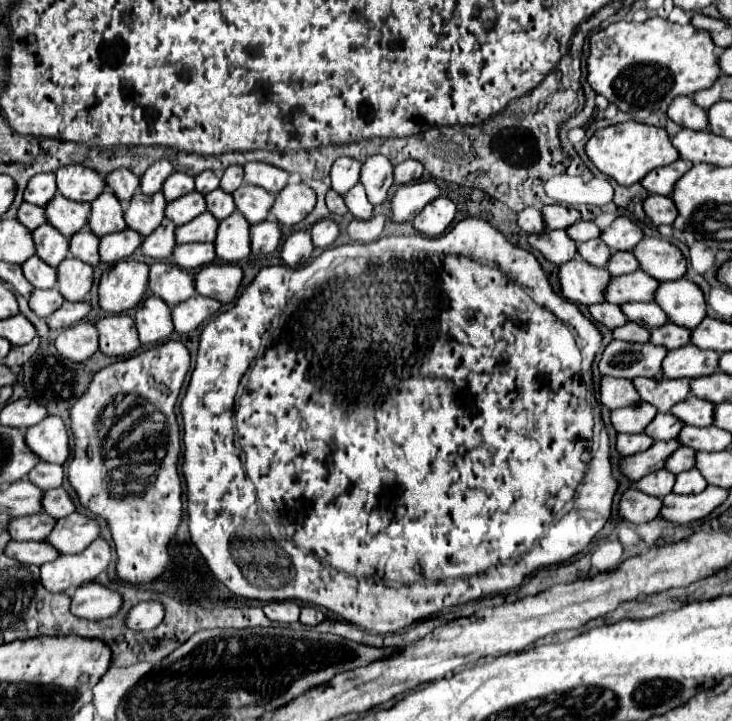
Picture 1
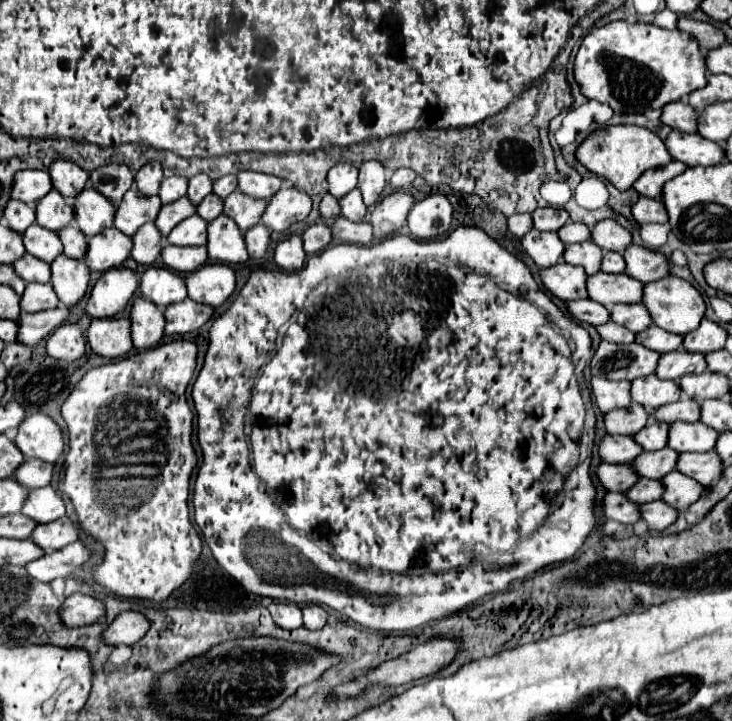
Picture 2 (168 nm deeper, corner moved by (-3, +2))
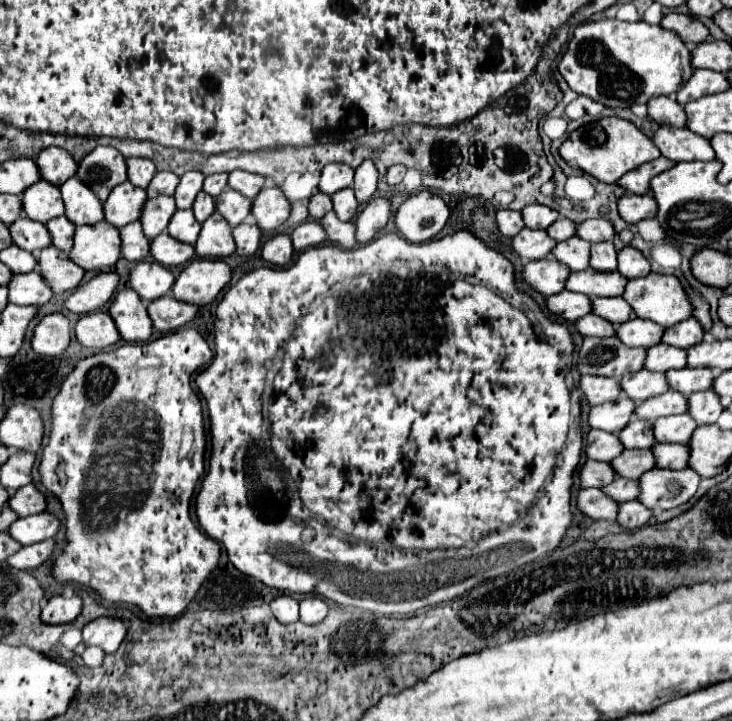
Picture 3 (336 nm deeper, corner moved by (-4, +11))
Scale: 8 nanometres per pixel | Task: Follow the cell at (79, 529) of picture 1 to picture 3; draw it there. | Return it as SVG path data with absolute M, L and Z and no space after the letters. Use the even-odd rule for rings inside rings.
M42 512L28 518L18 518L12 528L8 528L8 534L20 542L22 546L30 546L34 542L42 542L46 538L54 538L60 530L60 522L54 514Z

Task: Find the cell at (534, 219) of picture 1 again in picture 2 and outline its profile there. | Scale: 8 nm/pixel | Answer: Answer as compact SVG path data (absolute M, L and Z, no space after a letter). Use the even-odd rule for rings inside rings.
M521 213L521 215L511 215L509 217L509 231L517 237L523 237L531 227L533 227L531 213Z

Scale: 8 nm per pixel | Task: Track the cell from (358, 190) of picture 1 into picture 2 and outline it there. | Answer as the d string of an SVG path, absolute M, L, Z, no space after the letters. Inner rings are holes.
M359 189L349 191L343 197L343 201L339 199L339 205L341 205L341 215L351 221L363 221L365 213L367 213L367 205L363 205L363 197L361 197Z

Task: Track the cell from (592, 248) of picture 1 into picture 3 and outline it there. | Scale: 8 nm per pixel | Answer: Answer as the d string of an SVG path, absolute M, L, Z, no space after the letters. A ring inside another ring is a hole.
M572 236L564 242L558 242L554 250L550 252L560 264L566 264L570 270L584 270L588 268L590 260L590 244L580 240L578 236Z

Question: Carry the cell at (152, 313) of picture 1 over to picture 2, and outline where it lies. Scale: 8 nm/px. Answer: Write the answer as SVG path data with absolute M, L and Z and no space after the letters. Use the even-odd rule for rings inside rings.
M135 299L131 307L131 337L135 349L155 347L163 337L165 317L157 305L147 299Z

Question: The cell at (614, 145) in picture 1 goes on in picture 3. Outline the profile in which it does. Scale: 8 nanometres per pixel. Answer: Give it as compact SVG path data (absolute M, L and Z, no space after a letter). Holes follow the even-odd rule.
M600 118L598 122L574 130L558 148L558 154L566 164L580 168L582 172L594 176L600 182L614 184L628 170L638 168L644 162L650 162L660 156L658 148L654 148L652 140L644 136L632 122L622 118Z

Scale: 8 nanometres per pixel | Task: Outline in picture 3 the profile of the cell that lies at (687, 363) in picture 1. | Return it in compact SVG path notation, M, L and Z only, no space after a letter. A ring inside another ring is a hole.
M654 344L646 348L644 368L650 372L666 372L670 368L684 368L686 366L686 350L674 348L668 344Z

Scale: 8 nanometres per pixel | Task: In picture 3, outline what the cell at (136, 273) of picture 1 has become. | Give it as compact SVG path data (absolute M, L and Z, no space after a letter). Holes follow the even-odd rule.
M98 274L86 284L80 284L64 302L64 306L70 312L76 314L88 314L92 310L98 310L108 304L112 298L114 290L118 286L118 276L116 274Z

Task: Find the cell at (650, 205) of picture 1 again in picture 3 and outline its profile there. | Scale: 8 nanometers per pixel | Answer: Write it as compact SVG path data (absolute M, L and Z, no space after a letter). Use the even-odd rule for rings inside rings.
M624 194L618 200L618 214L622 216L624 222L636 224L644 218L654 218L656 216L656 202L650 194L644 194L644 196Z

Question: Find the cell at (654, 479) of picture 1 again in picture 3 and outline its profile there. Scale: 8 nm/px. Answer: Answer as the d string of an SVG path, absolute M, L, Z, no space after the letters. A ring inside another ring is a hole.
M618 478L612 480L612 484L606 484L602 488L604 494L608 494L608 498L616 500L616 502L628 502L628 500L636 500L638 498L638 480L626 480L626 478Z

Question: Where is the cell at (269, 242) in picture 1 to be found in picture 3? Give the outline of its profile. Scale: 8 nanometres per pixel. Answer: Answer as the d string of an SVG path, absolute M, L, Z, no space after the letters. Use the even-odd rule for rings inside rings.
M240 224L232 232L236 242L236 254L238 256L250 256L258 250L260 244L260 228L256 224Z

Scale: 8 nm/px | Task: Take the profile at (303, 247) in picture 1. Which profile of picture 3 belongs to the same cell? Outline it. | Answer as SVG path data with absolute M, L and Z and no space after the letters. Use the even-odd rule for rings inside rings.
M288 234L274 236L262 246L262 258L274 266L286 266L292 260L292 254L294 248Z

